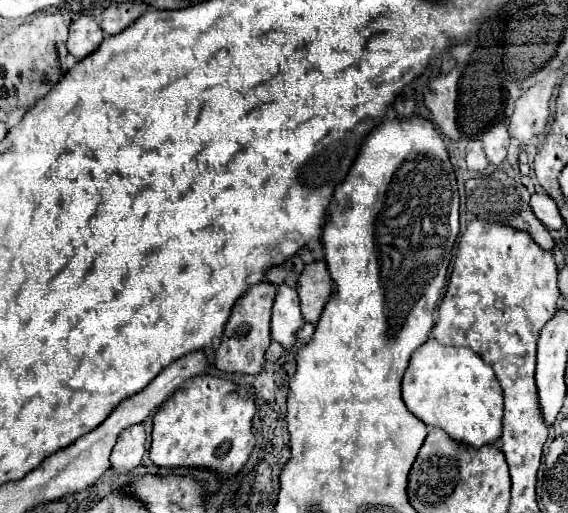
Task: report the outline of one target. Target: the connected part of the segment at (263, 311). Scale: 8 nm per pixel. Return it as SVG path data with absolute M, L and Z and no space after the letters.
M260 282L258 286L248 288L240 300L236 300L232 314L224 326L222 342L216 350L214 366L222 372L242 372L242 374L260 374L264 370L264 354L270 346L270 308L276 286Z

